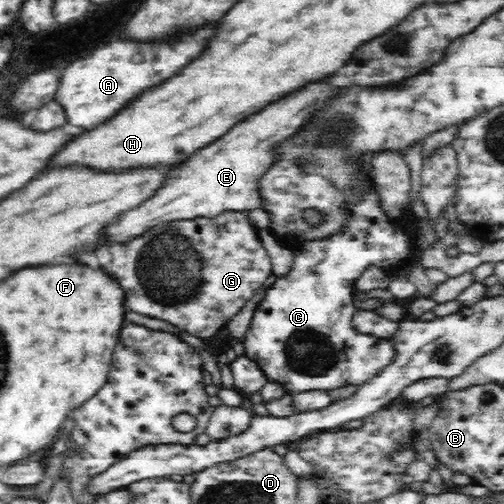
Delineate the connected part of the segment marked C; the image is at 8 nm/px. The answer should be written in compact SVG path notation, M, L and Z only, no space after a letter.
M368 187L367 190L368 194L352 208L354 216L344 234L308 243L300 254L294 254L292 269L288 274L278 276L266 290L266 298L258 305L258 310L250 323L250 330L244 336L244 348L246 348L244 354L258 364L258 368L264 372L264 376L270 382L280 384L288 394L300 394L318 388L336 390L348 384L364 384L370 378L374 378L382 368L392 364L396 356L396 348L390 338L378 338L354 330L352 316L357 310L352 304L350 294L352 290L356 290L355 280L370 267L370 264L387 270L410 264L412 246L409 240L412 238L412 232L416 230L414 222L416 218L406 214L399 222L389 222L379 206L378 194L372 187Z

